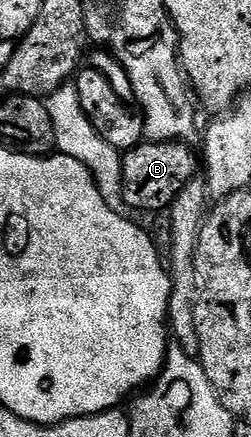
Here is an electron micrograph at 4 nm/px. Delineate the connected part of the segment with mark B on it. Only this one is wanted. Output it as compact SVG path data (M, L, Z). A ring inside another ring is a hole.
M146 140L134 149L124 150L121 158L123 183L121 200L127 206L138 209L141 213L157 213L160 209L168 210L177 201L181 192L189 186L199 173L199 157L188 153L188 148L177 143Z

